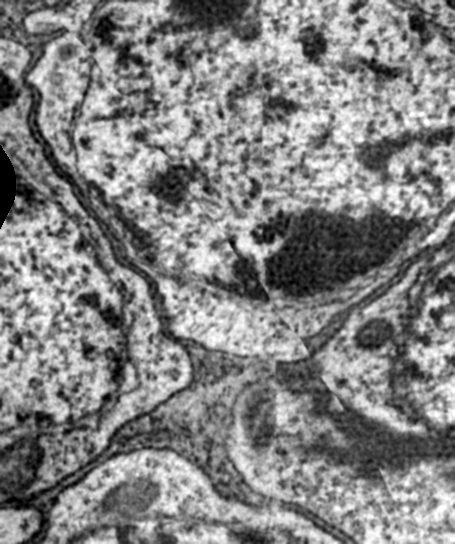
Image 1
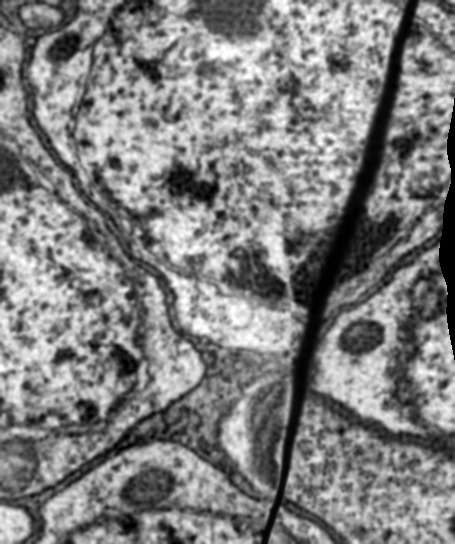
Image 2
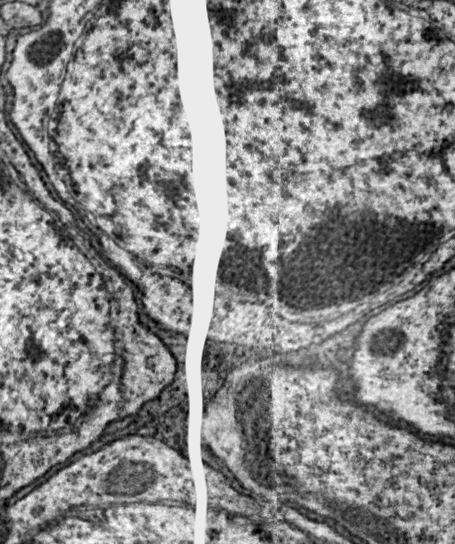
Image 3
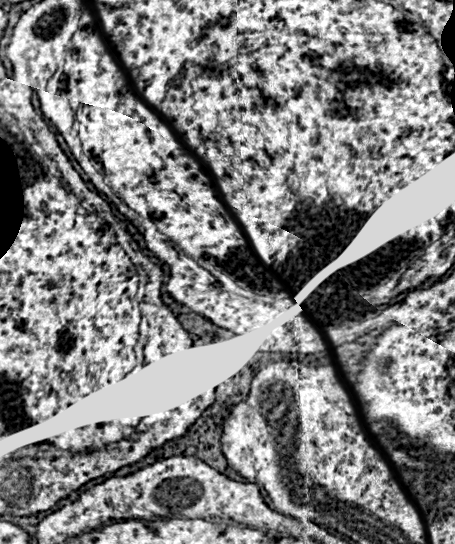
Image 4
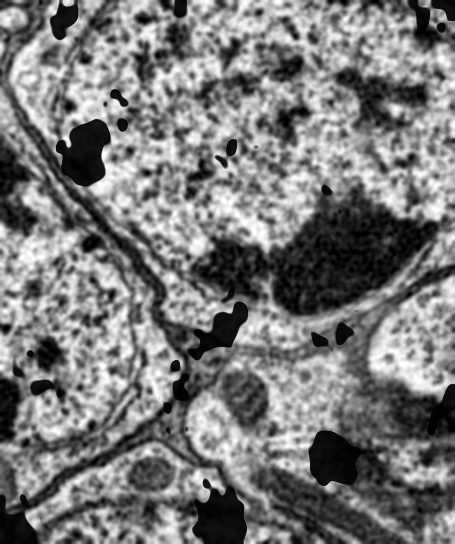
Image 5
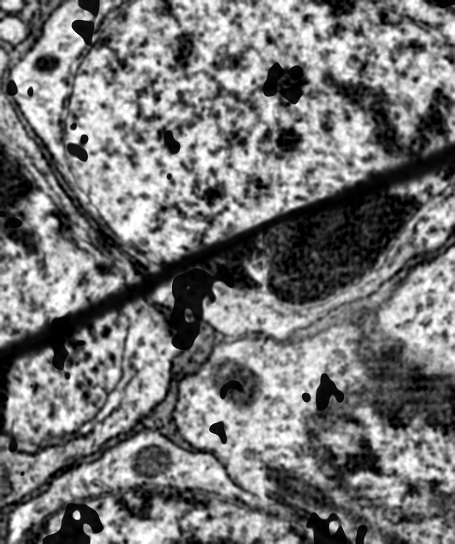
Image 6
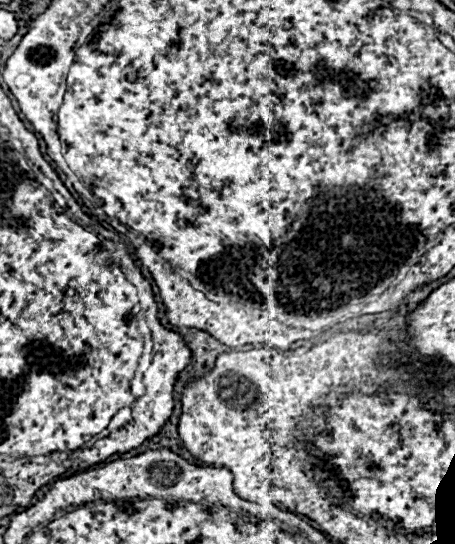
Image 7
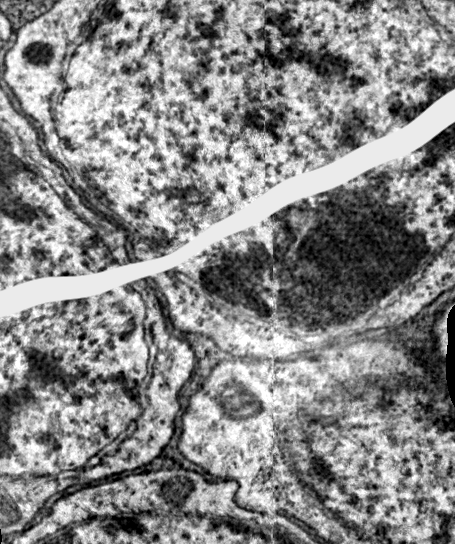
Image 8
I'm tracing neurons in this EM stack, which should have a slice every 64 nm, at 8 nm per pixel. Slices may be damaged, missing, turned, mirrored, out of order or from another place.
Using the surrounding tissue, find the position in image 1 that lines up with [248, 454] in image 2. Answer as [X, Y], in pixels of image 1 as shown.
[242, 459]

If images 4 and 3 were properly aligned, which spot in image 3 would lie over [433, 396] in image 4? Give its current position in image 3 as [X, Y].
[435, 373]

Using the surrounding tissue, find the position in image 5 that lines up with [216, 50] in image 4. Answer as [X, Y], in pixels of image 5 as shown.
[247, 65]

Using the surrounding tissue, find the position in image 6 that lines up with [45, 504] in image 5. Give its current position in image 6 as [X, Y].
[42, 499]

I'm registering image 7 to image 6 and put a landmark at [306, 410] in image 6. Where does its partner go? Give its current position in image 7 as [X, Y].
[311, 420]

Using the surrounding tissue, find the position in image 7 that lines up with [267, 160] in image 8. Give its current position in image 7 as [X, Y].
[271, 170]

